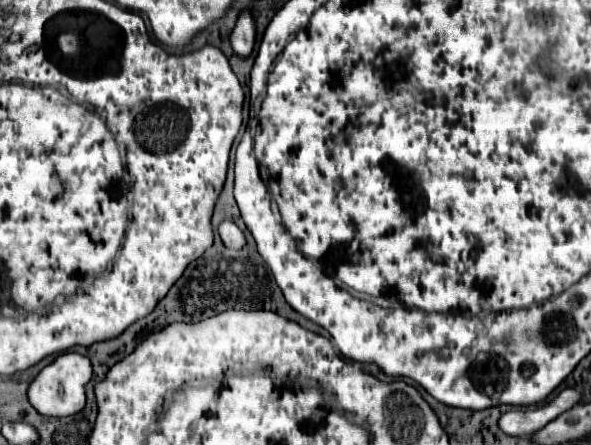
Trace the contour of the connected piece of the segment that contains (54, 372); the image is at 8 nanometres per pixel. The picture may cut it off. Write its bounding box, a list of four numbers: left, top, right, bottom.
[28,352,92,416]

